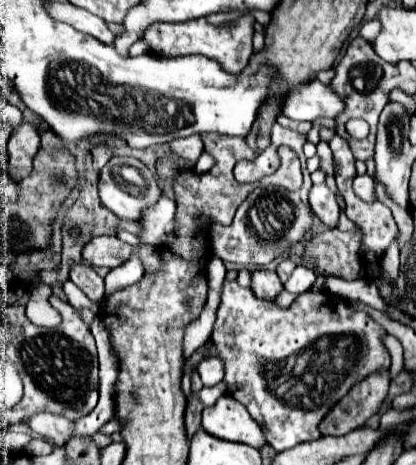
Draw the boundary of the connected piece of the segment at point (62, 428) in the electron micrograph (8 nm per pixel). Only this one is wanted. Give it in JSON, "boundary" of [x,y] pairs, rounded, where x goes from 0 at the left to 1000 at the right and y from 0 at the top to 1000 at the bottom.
{"boundary":[[[84,890],[65,912],[75,925],[108,938],[142,963],[151,963],[175,942],[175,908],[132,890]]]}

